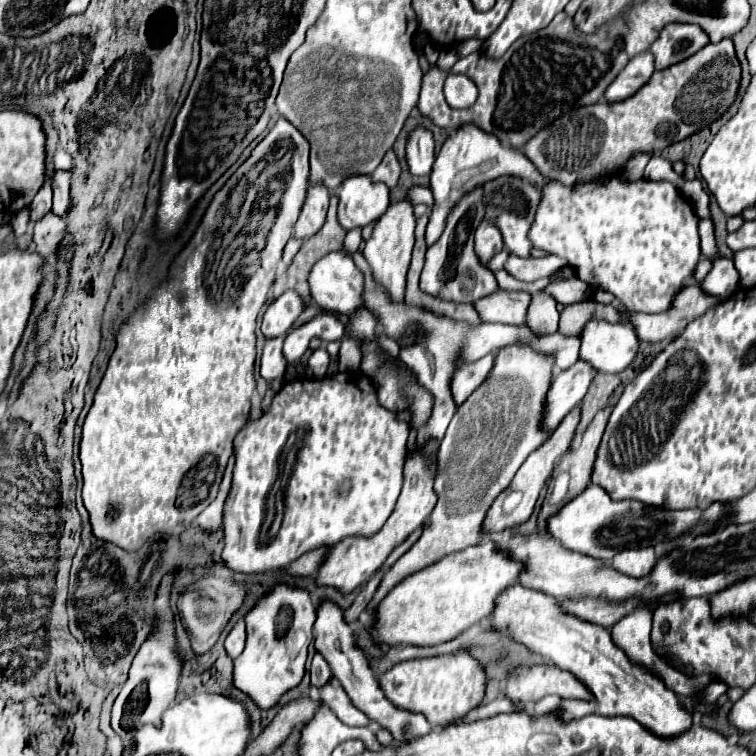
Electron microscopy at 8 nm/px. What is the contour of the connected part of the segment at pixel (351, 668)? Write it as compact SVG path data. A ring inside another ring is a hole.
M322 599L318 603L318 619L316 619L316 625L314 625L314 631L316 631L314 645L316 645L316 651L320 651L326 657L326 661L330 663L332 675L336 679L340 679L340 683L342 683L344 691L348 693L348 697L352 699L352 703L370 721L376 721L376 723L380 723L380 727L388 729L394 739L406 739L406 737L422 737L422 735L426 735L430 731L430 723L428 723L428 719L422 713L412 713L412 711L406 711L406 709L398 709L398 707L394 707L394 703L390 703L386 699L384 691L378 685L376 675L368 667L368 657L356 645L352 629L344 621L342 613L344 611L334 601L330 601L330 599Z

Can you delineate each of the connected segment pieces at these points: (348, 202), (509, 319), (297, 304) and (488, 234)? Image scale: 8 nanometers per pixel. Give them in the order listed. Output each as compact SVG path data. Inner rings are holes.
M372 175L348 177L342 181L338 197L338 221L346 231L366 227L370 221L382 217L390 205L386 183L372 181Z
M504 291L492 293L490 297L482 297L474 303L480 317L486 323L506 323L506 325L528 325L528 307L530 293L522 291Z
M284 291L274 299L262 315L262 333L266 337L278 337L286 333L296 319L304 313L306 301L296 291Z
M482 221L478 225L474 243L476 243L474 251L476 251L476 255L478 255L478 259L480 259L482 265L488 265L490 259L504 249L502 235L500 235L500 231L490 221Z

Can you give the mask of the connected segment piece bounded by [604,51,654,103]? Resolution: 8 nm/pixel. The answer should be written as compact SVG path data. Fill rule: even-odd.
M650 51L632 57L626 69L622 69L622 73L610 83L610 89L606 89L604 99L608 103L628 99L650 79L652 73L654 73L654 57L650 57Z

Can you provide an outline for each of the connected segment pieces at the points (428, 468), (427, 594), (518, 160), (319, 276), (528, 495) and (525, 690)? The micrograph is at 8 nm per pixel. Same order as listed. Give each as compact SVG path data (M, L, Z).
M426 441L424 447L416 447L414 451L406 451L406 461L404 461L404 487L398 497L398 503L394 507L394 513L386 519L386 525L372 537L346 537L334 549L326 555L316 583L318 585L334 585L342 593L350 593L354 587L364 585L388 559L388 555L414 531L418 529L430 511L436 505L436 491L434 491L434 479L438 475L438 441Z
M482 541L480 545L452 553L442 561L438 561L434 567L410 575L382 599L382 603L376 609L376 631L378 631L376 641L386 643L390 647L398 643L424 647L424 645L440 645L444 641L450 641L460 633L464 633L468 627L490 617L496 607L496 597L518 581L518 573L522 573L522 569L524 569L522 561L514 561L506 551L502 553L496 541Z
M466 125L466 129L458 129L458 133L450 135L444 147L440 149L430 173L430 189L434 195L434 205L430 209L430 221L426 227L426 243L432 245L440 239L450 211L464 195L500 175L516 175L530 183L548 181L538 173L538 169L532 165L532 161L528 161L524 153L514 153L514 149L498 143L488 133L482 133L482 129L474 129L474 125Z
M344 249L332 251L332 253L324 255L320 261L316 261L316 265L310 271L308 285L310 285L312 301L316 301L324 309L332 309L342 315L350 315L354 309L358 309L362 305L362 273L356 269L352 257Z
M580 407L572 409L572 411L564 417L564 421L558 425L558 429L544 441L544 445L538 447L538 449L522 463L522 467L520 467L518 473L514 475L512 483L494 499L492 507L488 509L486 519L484 519L484 523L482 523L482 531L484 531L486 535L490 535L490 533L500 533L500 531L504 531L504 529L514 529L514 527L522 525L524 521L528 521L528 517L532 515L532 509L534 509L534 505L536 505L536 499L538 499L540 491L544 489L546 481L550 479L550 475L552 475L552 471L554 471L556 459L562 457L562 455L568 451L568 447L570 447L574 429L576 429L576 425L578 425L578 419L580 419Z
M548 665L520 667L508 677L512 699L524 711L544 695L560 695L562 699L592 699L590 691L568 671Z

